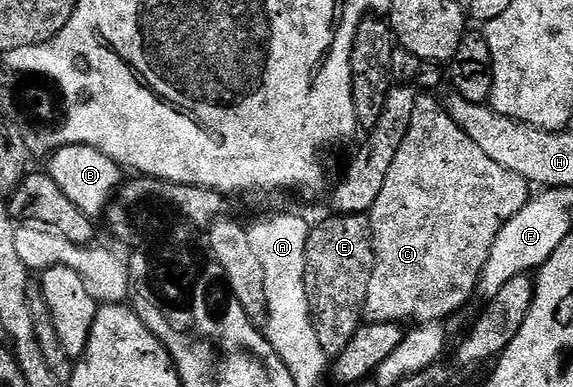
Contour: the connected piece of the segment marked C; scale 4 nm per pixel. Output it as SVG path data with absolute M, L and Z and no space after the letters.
M424 93L417 98L414 105L413 120L409 125L409 132L406 139L402 141L402 147L395 154L394 163L390 166L390 171L383 182L382 193L374 202L370 212L372 220L372 252L376 254L374 261L374 273L370 277L370 285L366 293L366 305L364 306L364 319L370 323L399 323L401 325L421 325L424 323L440 323L447 315L452 315L455 311L460 311L472 299L472 294L477 294L480 285L480 274L486 265L486 257L506 221L518 213L527 205L530 198L530 185L518 173L510 173L510 169L505 169L503 165L498 165L498 161L486 157L470 137L459 127L449 116L447 110L436 99L431 99L431 94Z

